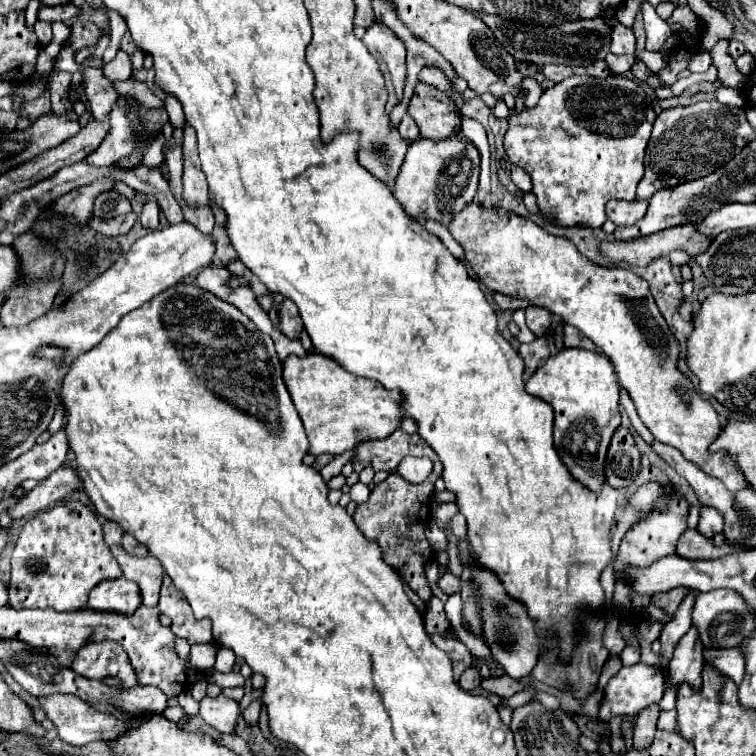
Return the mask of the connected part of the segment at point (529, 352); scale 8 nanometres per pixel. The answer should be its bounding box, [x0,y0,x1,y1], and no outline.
[518,337,550,377]

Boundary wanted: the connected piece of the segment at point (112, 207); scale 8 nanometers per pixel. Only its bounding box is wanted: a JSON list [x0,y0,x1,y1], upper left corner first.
[94,191,132,219]

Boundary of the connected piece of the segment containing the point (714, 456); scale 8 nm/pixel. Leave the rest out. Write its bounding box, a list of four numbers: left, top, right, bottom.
[448,203,746,491]

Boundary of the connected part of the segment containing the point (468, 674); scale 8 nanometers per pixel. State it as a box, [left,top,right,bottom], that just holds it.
[458,667,482,691]

